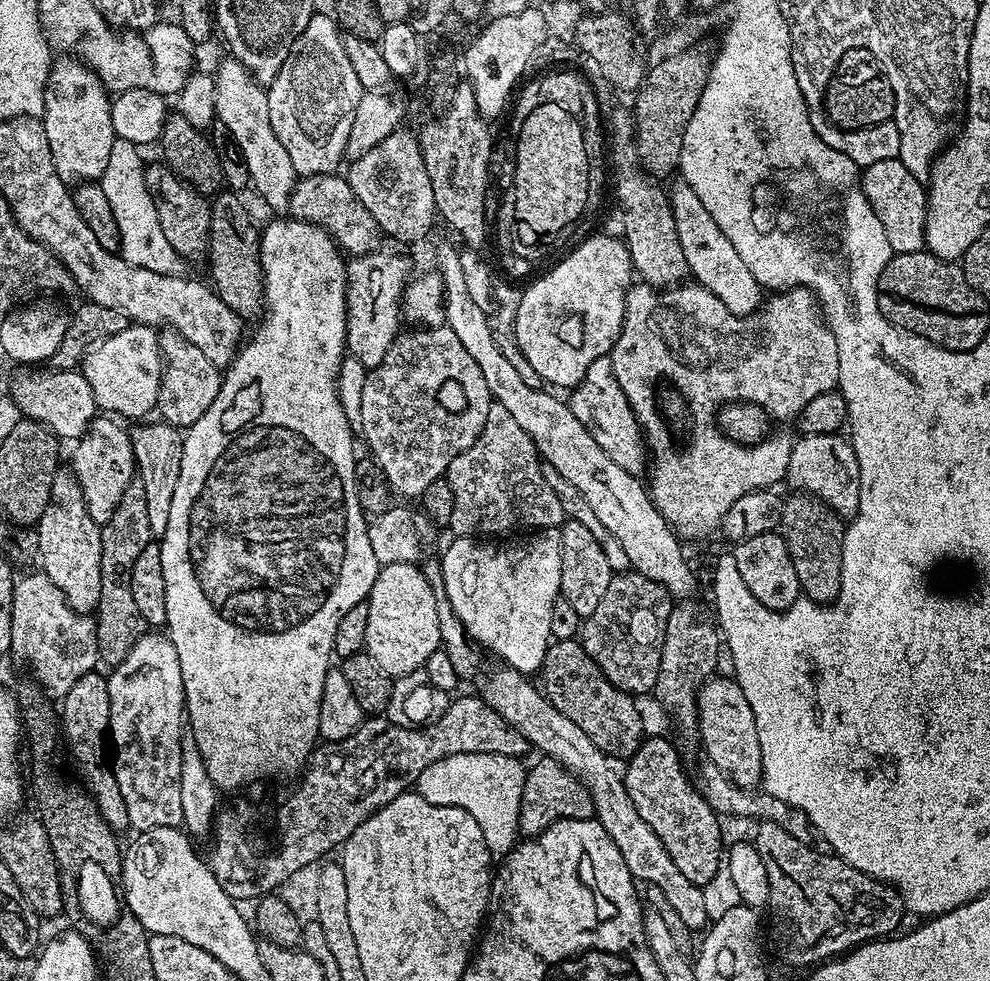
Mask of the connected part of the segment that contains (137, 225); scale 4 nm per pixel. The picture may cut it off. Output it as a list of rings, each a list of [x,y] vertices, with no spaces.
[[[116,139],[110,154],[110,162],[98,183],[106,190],[106,199],[114,209],[114,218],[118,221],[120,231],[119,255],[136,268],[154,270],[163,276],[170,276],[181,271],[182,258],[166,242],[166,234],[162,234],[162,226],[158,222],[158,210],[154,210],[154,202],[146,190],[144,169],[146,160],[140,157],[141,149],[129,141]]]

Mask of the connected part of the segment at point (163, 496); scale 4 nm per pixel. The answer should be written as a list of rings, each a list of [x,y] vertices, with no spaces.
[[[161,420],[150,424],[140,422],[129,429],[132,449],[135,452],[138,479],[145,487],[146,514],[149,515],[153,537],[164,536],[170,519],[170,498],[173,497],[175,483],[182,462],[183,431]]]

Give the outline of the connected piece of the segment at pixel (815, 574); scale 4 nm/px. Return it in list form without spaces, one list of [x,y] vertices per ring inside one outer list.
[[[793,491],[792,497],[784,500],[784,513],[780,519],[778,529],[784,537],[790,558],[794,562],[794,570],[798,570],[798,582],[801,593],[815,604],[830,604],[840,592],[842,582],[842,542],[844,541],[845,521],[826,506],[816,496],[810,496],[806,492]]]

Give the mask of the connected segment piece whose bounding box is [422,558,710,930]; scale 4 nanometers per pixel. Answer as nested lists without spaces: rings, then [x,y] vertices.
[[[439,559],[426,560],[423,561],[422,567],[426,582],[430,582],[430,590],[434,590],[438,606],[440,642],[444,652],[450,654],[450,663],[454,670],[458,670],[461,681],[473,680],[480,699],[485,700],[495,712],[502,714],[506,722],[515,726],[535,751],[537,748],[547,759],[558,761],[565,772],[572,773],[575,779],[581,780],[588,787],[596,811],[595,819],[599,820],[606,834],[614,838],[614,846],[618,846],[618,852],[622,854],[622,860],[626,862],[632,879],[644,886],[658,886],[658,890],[662,890],[663,896],[666,897],[666,902],[674,906],[675,912],[681,916],[682,922],[686,922],[688,929],[707,929],[710,917],[703,897],[704,889],[683,876],[682,870],[674,866],[674,858],[666,854],[666,846],[662,846],[658,834],[654,834],[654,830],[650,830],[650,826],[642,822],[642,814],[638,814],[634,802],[630,802],[630,794],[626,794],[625,761],[616,756],[607,756],[602,749],[594,746],[594,742],[590,742],[590,738],[581,728],[574,726],[574,722],[570,722],[570,718],[566,718],[562,710],[555,708],[533,681],[533,685],[528,681],[531,679],[525,673],[507,666],[484,668],[484,660],[480,657],[481,649],[470,639],[468,631],[452,613],[450,602],[444,596]]]

